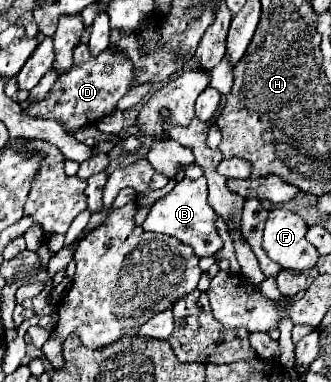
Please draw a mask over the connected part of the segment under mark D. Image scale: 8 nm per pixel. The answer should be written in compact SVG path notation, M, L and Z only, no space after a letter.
M80 43L74 49L74 65L68 73L60 75L50 93L40 103L30 103L26 109L28 115L38 119L64 119L70 131L76 131L84 125L96 123L102 115L110 115L116 109L118 99L122 99L132 85L134 71L130 59L106 49L102 55L92 57L88 45Z

